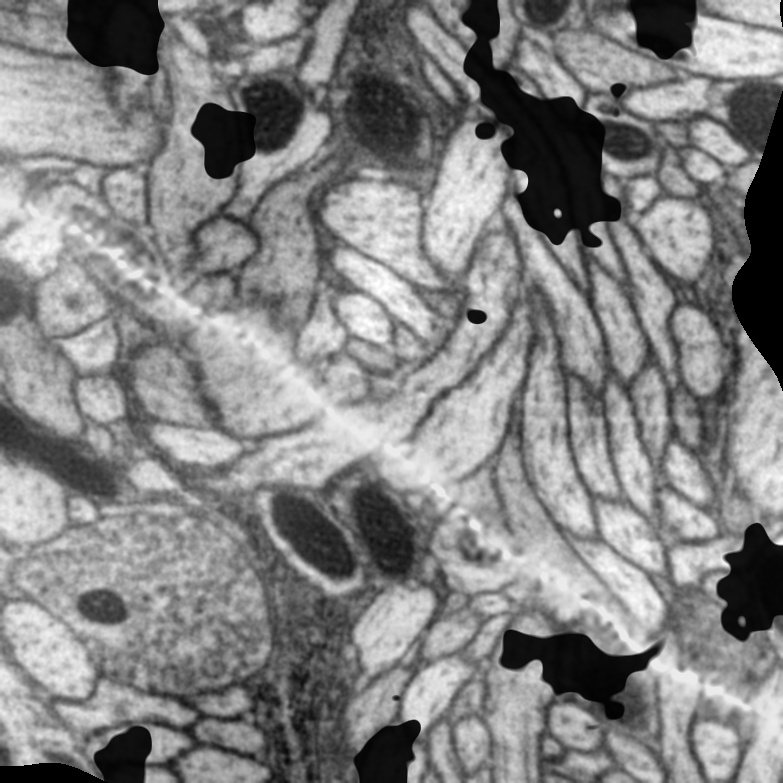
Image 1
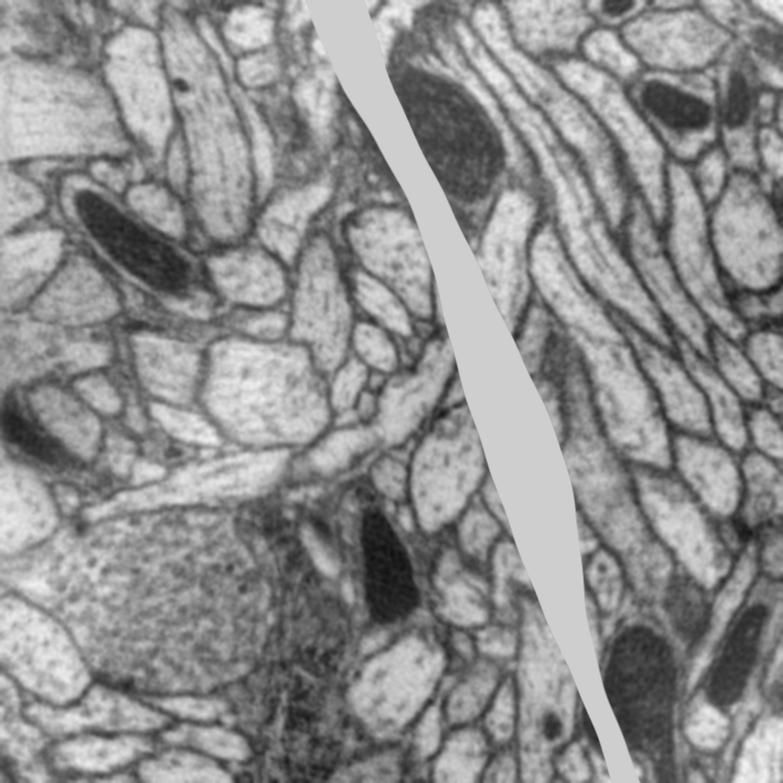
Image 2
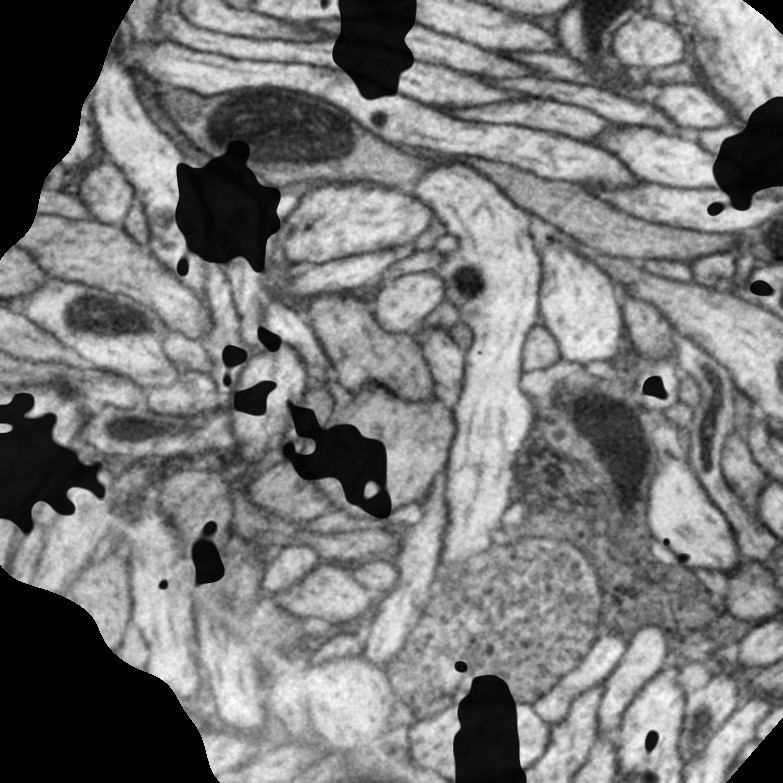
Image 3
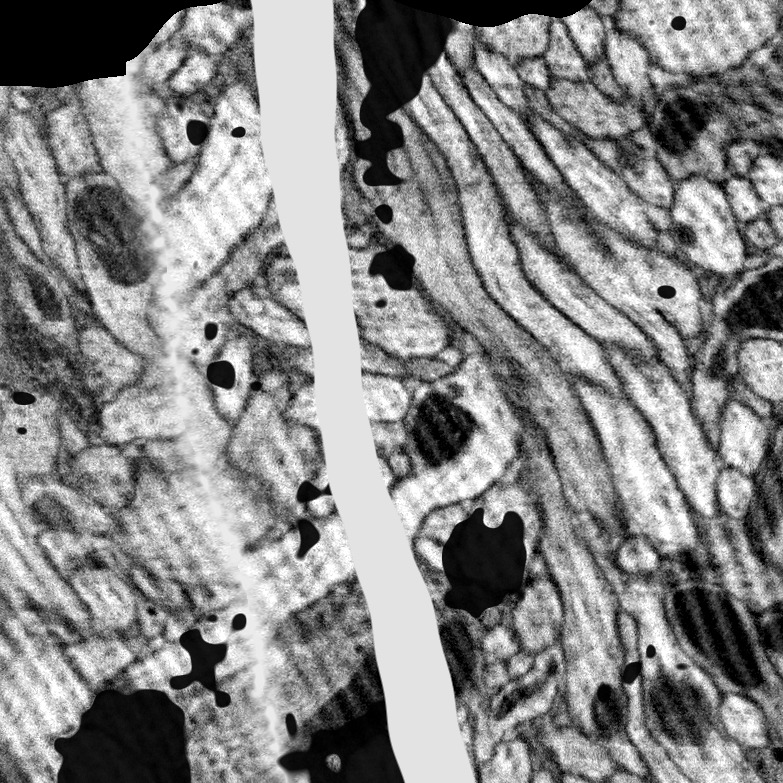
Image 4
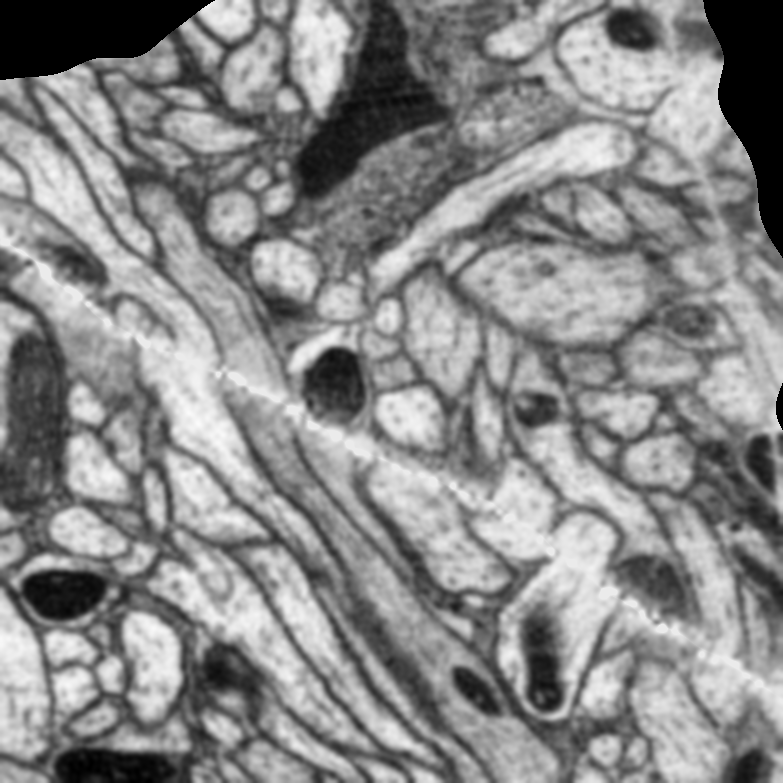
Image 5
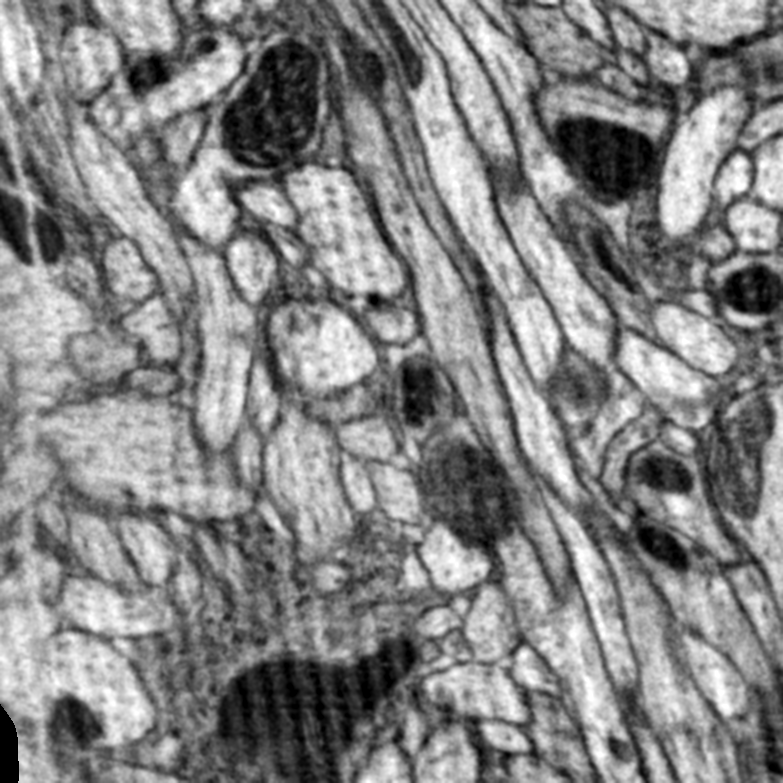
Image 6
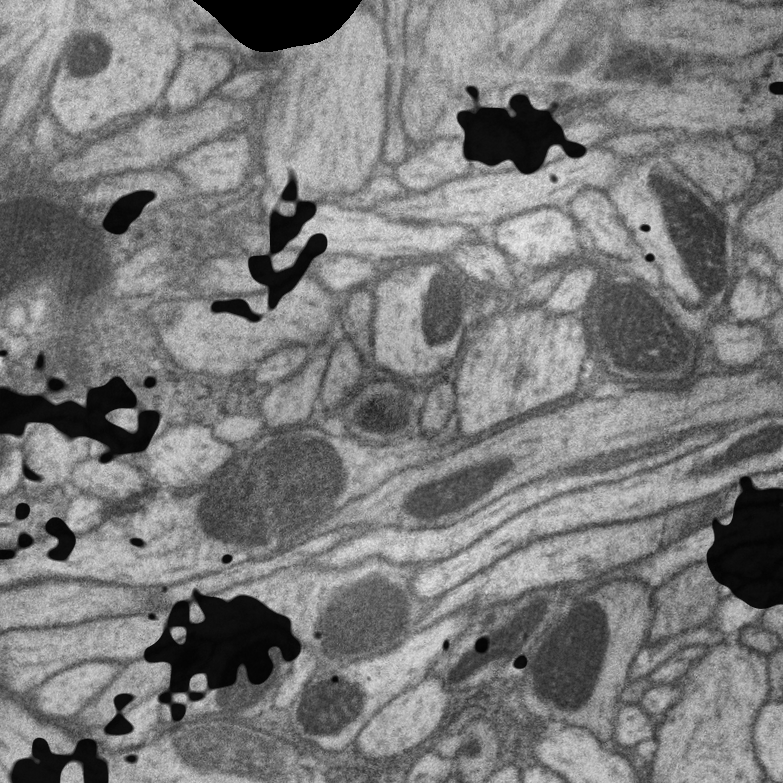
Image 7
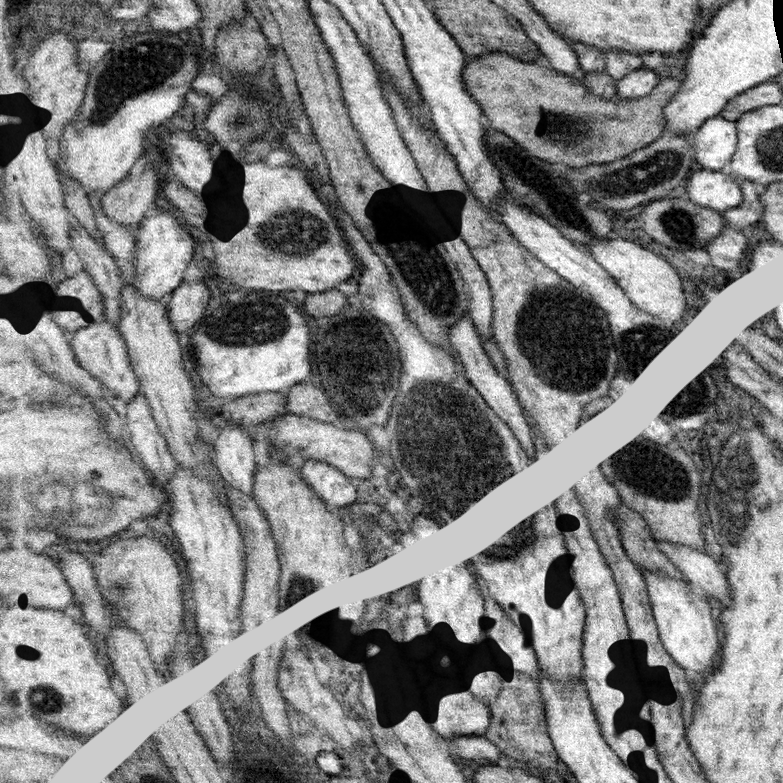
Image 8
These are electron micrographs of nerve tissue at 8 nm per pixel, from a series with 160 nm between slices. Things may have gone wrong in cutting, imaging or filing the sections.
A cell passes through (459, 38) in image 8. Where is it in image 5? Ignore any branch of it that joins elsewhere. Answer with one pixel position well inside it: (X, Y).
(270, 769)

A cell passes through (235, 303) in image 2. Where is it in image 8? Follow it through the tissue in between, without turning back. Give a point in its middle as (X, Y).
(101, 348)

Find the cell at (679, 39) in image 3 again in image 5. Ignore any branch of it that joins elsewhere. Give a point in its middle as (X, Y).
(75, 530)

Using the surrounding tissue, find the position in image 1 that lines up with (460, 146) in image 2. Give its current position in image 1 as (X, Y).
(396, 126)

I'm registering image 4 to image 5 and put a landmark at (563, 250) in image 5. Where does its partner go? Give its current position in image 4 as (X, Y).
(153, 585)

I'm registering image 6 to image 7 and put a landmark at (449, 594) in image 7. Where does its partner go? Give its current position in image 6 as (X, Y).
(537, 293)

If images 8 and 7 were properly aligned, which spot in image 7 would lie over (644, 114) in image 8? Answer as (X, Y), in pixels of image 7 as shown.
(587, 722)

